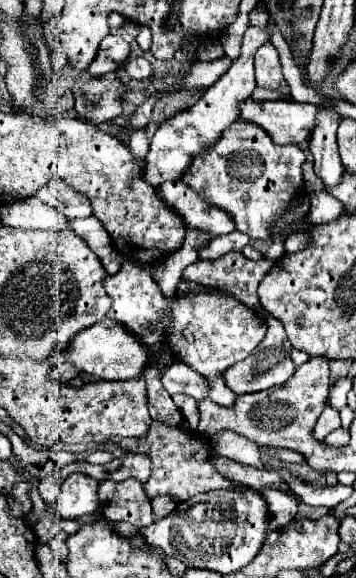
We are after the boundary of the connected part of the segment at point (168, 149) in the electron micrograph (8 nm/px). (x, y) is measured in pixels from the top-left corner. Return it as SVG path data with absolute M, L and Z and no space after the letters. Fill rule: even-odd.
M249 27L243 37L241 45L241 55L231 63L225 75L219 77L217 83L213 83L205 95L185 113L179 113L165 121L157 133L151 139L151 147L147 153L147 171L145 171L145 181L149 181L153 187L159 187L167 181L183 179L187 173L187 167L191 167L191 159L195 155L201 155L207 147L215 145L223 131L237 121L239 117L239 103L247 99L253 89L255 89L255 67L253 67L253 55L255 51L269 39L267 29L257 29Z

